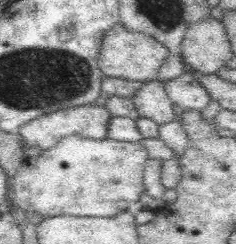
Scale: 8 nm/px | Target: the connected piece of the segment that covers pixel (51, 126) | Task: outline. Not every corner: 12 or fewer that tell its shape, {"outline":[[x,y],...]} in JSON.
{"outline":[[96,103],[47,113],[18,129],[28,147],[63,137],[106,139],[112,117]]}

